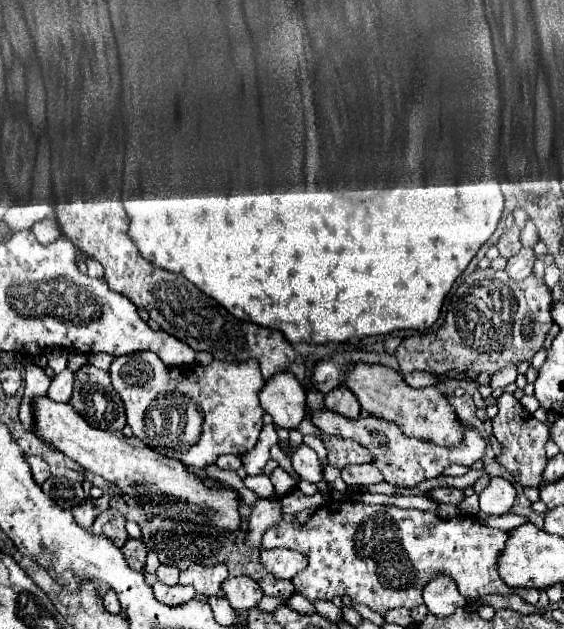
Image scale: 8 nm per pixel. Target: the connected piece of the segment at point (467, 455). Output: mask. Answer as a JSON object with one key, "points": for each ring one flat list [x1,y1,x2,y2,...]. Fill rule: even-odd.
{"points":[[322,408,322,410,314,410,312,424,330,436,352,438,352,440,360,442,362,446,366,446,374,454,374,466,384,474,384,480,394,486,416,486,424,478,440,476,444,472,444,468,450,464,472,466,476,460,482,458,484,446,486,446,486,440,480,438,480,434,466,424,464,424,464,434,466,434,464,442,458,446,452,446,452,448,440,448,440,446,434,446,424,440,408,438,402,434,402,430,394,422,388,422,388,420,382,420,376,416,350,420,350,418,344,418,332,410]]}

